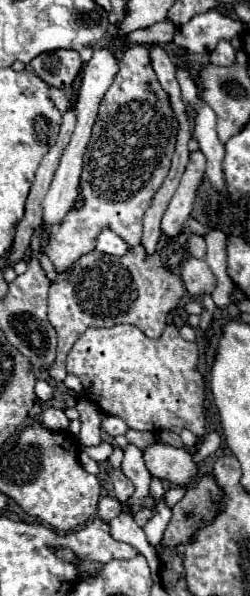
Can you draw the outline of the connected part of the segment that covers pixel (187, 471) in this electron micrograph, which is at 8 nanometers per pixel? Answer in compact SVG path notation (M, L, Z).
M157 441L143 451L143 459L153 477L171 485L187 485L197 477L197 465L185 449Z

